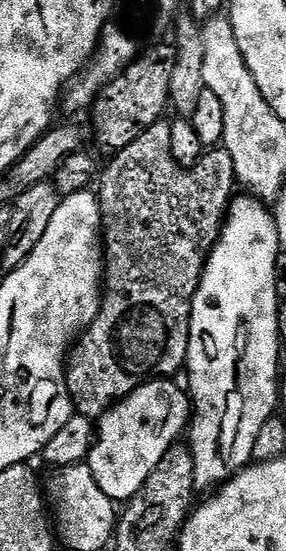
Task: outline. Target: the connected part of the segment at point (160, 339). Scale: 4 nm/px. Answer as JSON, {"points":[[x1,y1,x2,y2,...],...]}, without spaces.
{"points":[[161,120,146,128,138,140,126,144,126,148,115,151,111,155,112,163,103,167,98,179,98,197,100,200,100,224,102,227,102,297,100,311,96,319,89,324,87,330,81,333,71,347,66,358,66,373,64,379,70,392,73,411,77,415,91,420,98,420,106,411,115,406,121,398,125,398,130,392,134,392,144,382,153,380,168,380,179,370,185,369,188,360,188,341,190,340,190,316,192,315,192,297,200,287,200,281,204,275,204,266,208,263,208,256,216,247,216,241,220,239,220,230,224,227,224,219,228,217,228,208,232,204,234,191,237,189,236,173,234,172,234,160,230,160,230,152,223,148,212,148,205,153,196,166,183,167,174,160,170,152,170,128,172,122]]}

